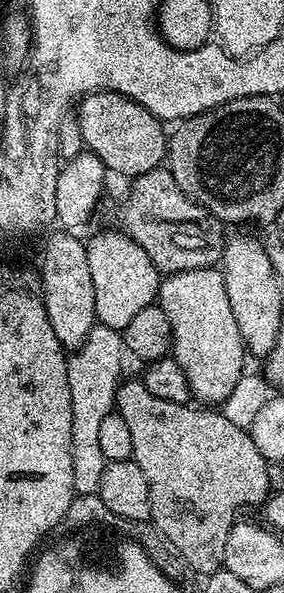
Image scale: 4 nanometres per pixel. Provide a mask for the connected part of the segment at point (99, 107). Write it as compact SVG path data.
M112 90L85 94L78 106L77 121L81 128L83 145L103 161L112 175L124 174L127 180L134 180L139 175L160 169L164 165L168 135L165 130L163 134L164 123L155 118L153 112Z

